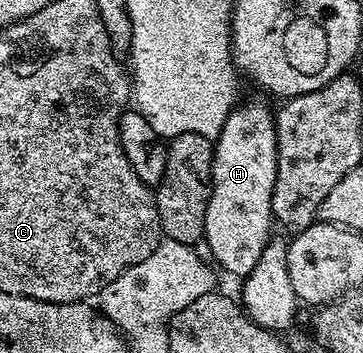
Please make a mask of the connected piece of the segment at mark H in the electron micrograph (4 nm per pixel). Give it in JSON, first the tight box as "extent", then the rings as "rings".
{"extent":[204,101,277,279],"rings":[[[261,101],[238,104],[214,142],[212,179],[204,213],[204,242],[216,261],[243,279],[255,269],[273,228],[271,195],[277,170],[277,128],[274,112]]]}

